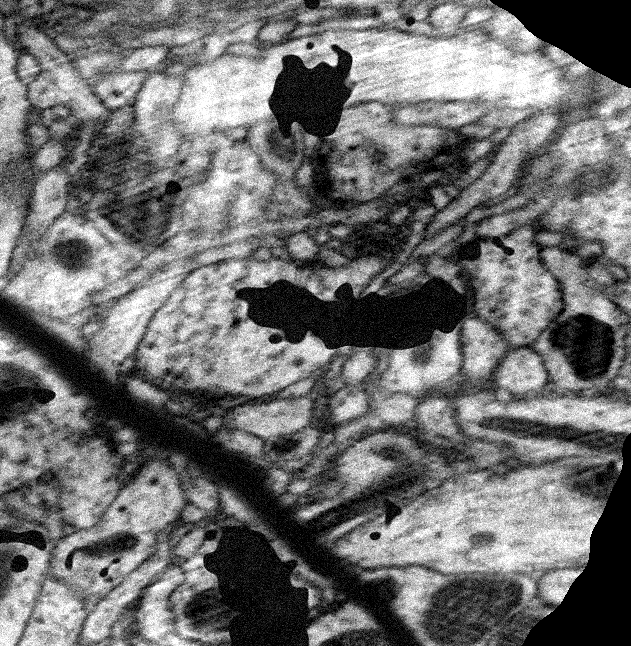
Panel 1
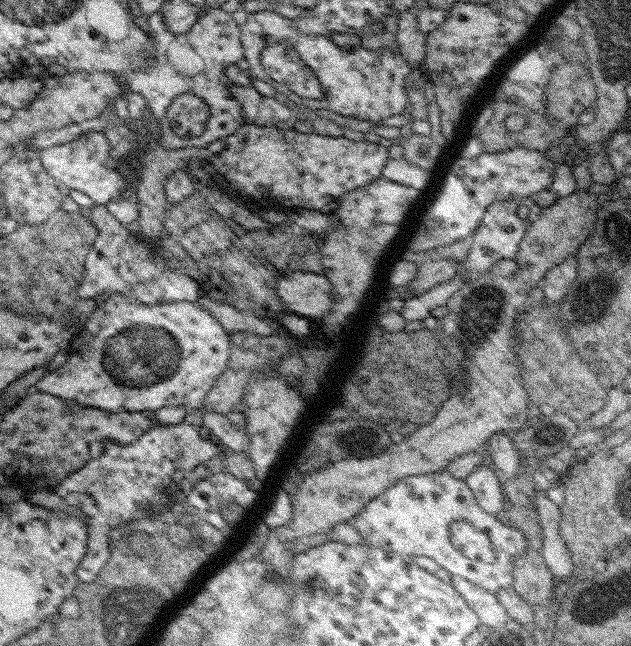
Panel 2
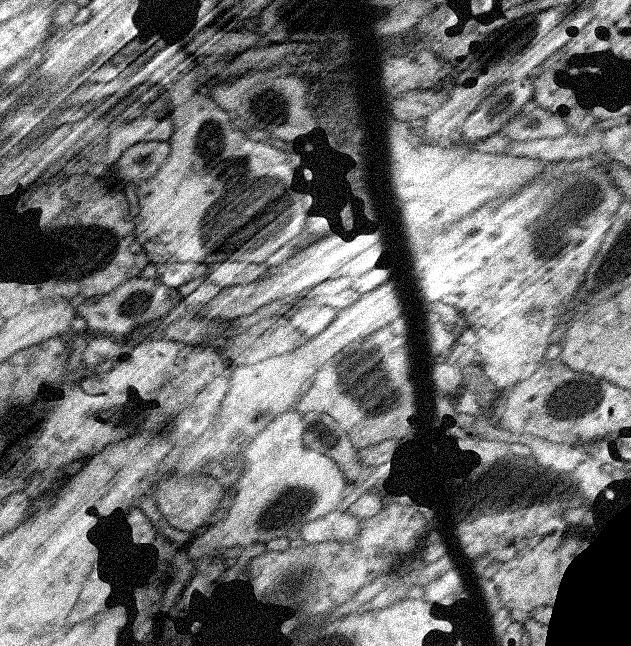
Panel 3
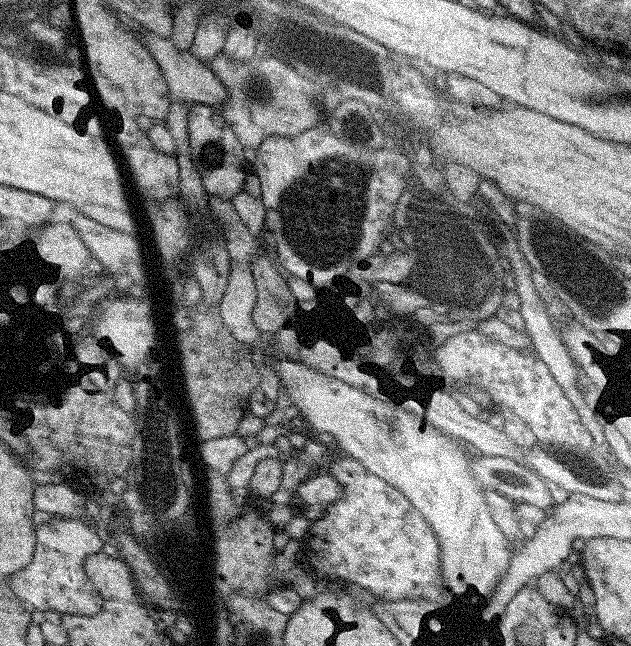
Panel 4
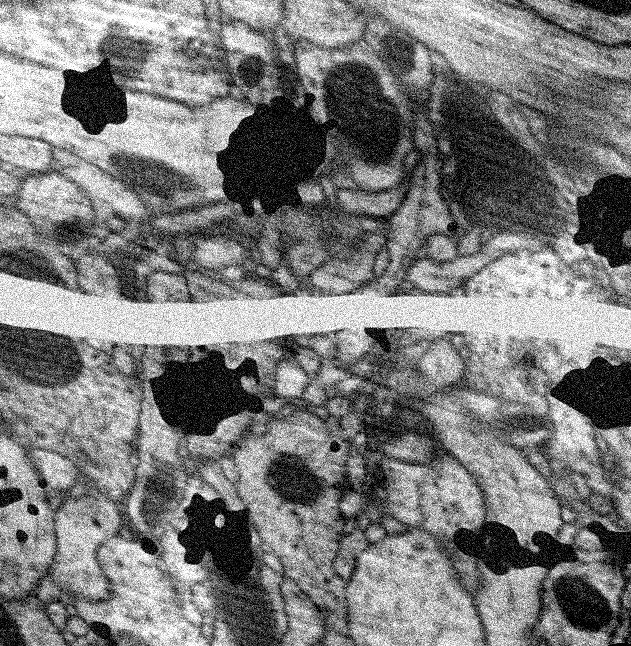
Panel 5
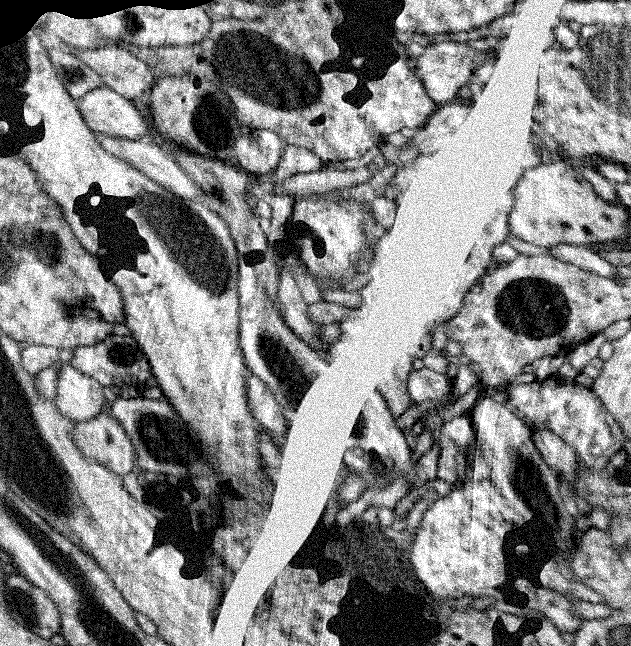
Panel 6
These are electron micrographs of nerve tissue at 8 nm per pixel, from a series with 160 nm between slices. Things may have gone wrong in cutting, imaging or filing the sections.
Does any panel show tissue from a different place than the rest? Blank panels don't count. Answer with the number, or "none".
2

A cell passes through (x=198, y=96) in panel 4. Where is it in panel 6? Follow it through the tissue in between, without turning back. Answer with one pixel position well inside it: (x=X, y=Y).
(x=78, y=397)

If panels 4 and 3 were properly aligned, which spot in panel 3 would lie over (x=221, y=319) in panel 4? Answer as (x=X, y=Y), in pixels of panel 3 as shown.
(x=306, y=333)

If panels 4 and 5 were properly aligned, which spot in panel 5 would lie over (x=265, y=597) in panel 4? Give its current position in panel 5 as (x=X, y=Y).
(x=330, y=557)

